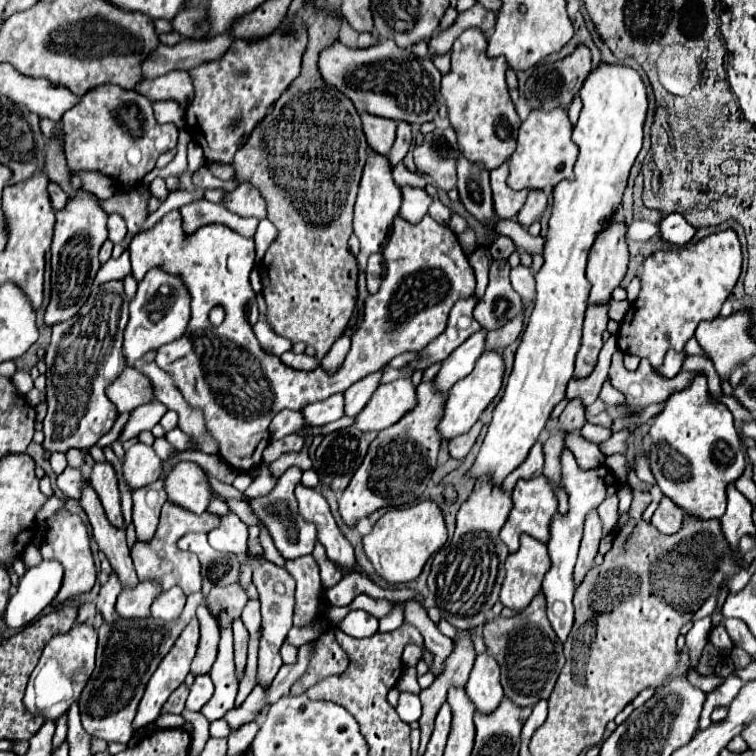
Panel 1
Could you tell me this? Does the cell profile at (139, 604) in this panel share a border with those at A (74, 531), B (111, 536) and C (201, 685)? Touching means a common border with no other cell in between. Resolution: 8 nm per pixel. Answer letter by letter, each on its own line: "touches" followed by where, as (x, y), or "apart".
A: apart
B: touches (131, 587)
C: apart

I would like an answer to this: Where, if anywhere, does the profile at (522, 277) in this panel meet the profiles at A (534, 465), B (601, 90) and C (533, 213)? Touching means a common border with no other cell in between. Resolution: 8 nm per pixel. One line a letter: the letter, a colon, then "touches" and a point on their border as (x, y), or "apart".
A: apart
B: touches (535, 287)
C: apart

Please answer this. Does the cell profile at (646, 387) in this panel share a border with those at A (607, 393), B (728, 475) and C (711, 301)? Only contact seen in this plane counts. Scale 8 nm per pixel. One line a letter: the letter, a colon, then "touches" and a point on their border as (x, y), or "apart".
A: touches (617, 390)
B: touches (680, 389)
C: touches (649, 362)

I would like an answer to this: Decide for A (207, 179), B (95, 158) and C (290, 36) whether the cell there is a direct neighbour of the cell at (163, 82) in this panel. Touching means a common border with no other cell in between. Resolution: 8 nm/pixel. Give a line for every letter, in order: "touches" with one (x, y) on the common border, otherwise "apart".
A: apart
B: touches (144, 95)
C: touches (194, 87)

